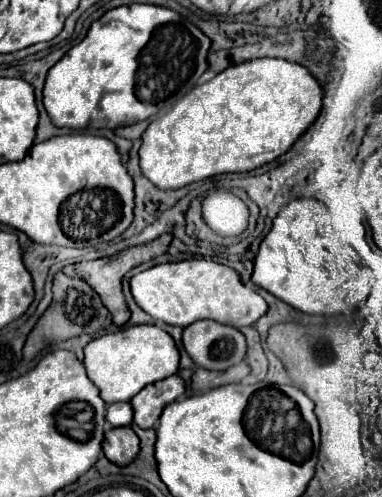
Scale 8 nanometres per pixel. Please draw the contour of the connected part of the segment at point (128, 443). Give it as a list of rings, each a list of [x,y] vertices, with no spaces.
[[[113,428],[105,434],[105,442],[103,442],[103,450],[105,456],[119,466],[127,466],[129,462],[133,462],[133,458],[139,452],[139,438],[137,434],[129,428]]]

